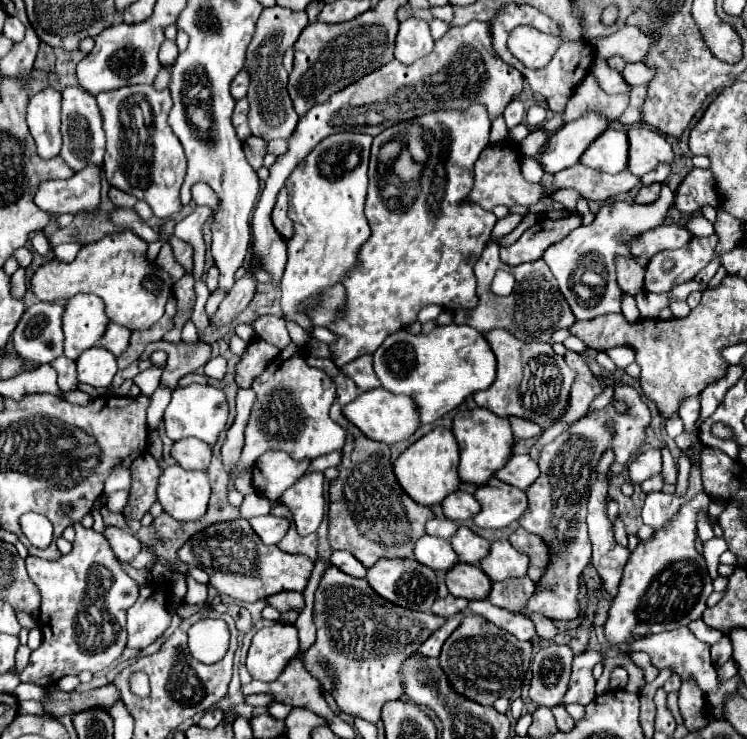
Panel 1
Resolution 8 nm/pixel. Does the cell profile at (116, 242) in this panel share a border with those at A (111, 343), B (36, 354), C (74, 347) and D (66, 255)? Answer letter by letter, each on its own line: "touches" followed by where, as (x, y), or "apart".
A: touches (121, 325)
B: touches (51, 301)
C: touches (94, 295)
D: touches (69, 261)

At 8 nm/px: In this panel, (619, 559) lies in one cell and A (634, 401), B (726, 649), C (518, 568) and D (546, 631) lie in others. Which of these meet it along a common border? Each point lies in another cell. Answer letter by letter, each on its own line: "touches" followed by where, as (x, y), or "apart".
A: touches (589, 495)
B: apart
C: apart
D: apart

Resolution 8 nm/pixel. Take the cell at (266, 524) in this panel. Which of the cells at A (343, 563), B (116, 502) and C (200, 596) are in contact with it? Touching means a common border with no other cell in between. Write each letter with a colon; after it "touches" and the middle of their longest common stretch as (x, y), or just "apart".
A: apart
B: apart
C: apart

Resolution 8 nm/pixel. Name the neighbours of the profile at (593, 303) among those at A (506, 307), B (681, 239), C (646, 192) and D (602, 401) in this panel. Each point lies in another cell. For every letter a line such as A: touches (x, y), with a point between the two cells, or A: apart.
A: touches (559, 289)
B: touches (645, 231)
C: touches (649, 203)
D: apart

